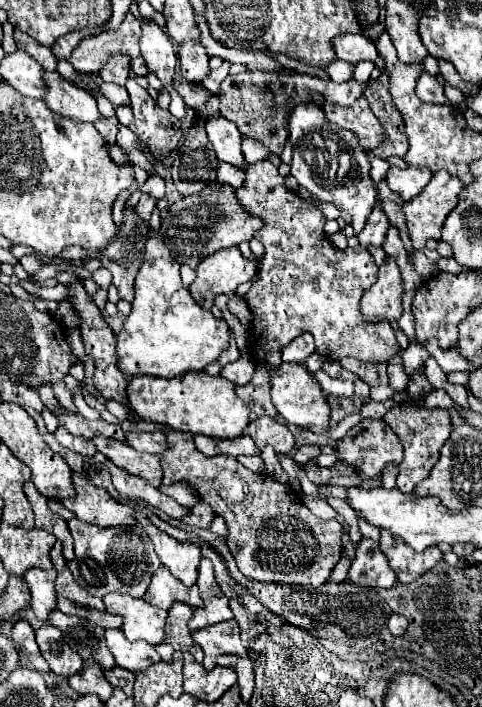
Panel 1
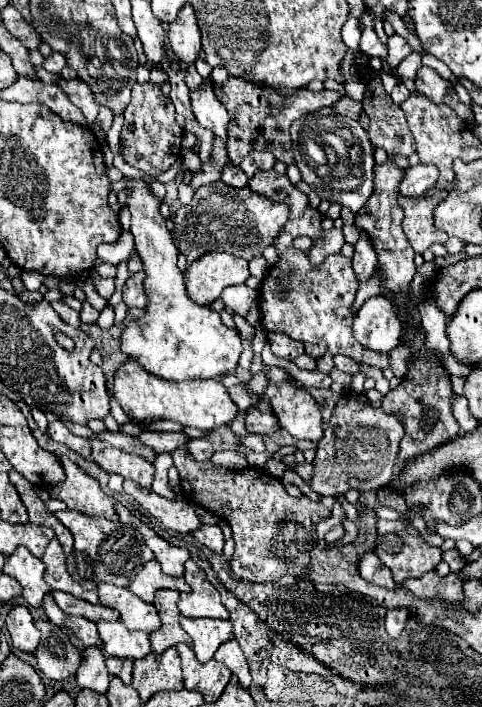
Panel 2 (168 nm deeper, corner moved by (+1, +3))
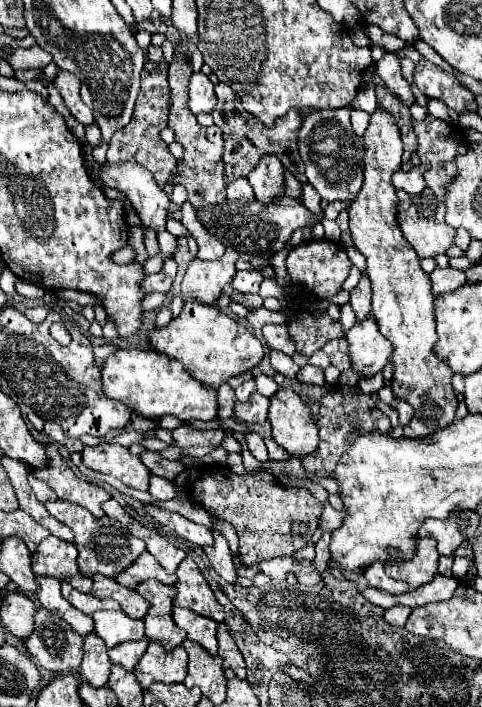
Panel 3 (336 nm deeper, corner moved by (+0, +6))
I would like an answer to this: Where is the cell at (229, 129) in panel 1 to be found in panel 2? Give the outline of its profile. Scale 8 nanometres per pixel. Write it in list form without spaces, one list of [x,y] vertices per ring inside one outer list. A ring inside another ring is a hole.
[[[207,79],[201,83],[201,87],[197,91],[189,91],[189,99],[191,99],[193,115],[199,121],[199,125],[213,131],[217,137],[223,137],[223,141],[227,141],[225,127],[229,121],[229,113],[215,97],[211,81]]]

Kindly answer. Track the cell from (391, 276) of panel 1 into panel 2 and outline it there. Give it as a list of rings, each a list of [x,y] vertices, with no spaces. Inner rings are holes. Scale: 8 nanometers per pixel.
[[[371,297],[353,319],[353,337],[371,351],[389,353],[399,345],[401,325],[395,309],[383,297]]]

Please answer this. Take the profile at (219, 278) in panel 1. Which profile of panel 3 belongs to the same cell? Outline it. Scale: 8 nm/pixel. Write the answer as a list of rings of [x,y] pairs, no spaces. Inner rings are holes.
[[[226,250],[220,260],[194,258],[182,280],[182,296],[194,298],[202,304],[214,304],[222,288],[236,274],[236,252]]]

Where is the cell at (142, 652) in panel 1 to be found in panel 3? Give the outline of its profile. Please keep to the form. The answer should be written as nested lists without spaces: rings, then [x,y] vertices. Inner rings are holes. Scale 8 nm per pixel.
[[[122,610],[118,612],[96,612],[92,614],[96,622],[96,634],[106,642],[108,648],[122,642],[144,638],[144,622],[128,618]]]

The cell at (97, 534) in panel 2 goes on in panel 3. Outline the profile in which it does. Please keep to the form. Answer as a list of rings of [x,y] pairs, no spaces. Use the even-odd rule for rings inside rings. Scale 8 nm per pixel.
[[[56,500],[56,502],[48,502],[44,504],[50,514],[54,518],[58,518],[60,522],[64,522],[72,532],[74,532],[74,544],[78,548],[78,568],[80,574],[92,578],[94,574],[104,574],[108,578],[114,578],[116,574],[124,572],[142,552],[146,552],[146,546],[140,538],[136,538],[134,534],[130,534],[130,530],[116,522],[114,518],[102,516],[96,518],[94,514],[90,514],[86,508],[66,502],[66,500]]]

